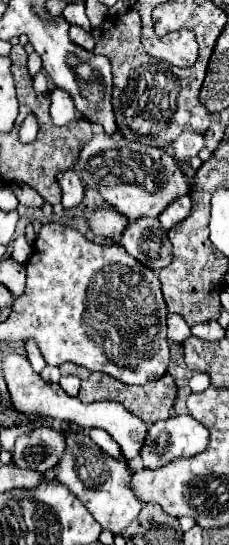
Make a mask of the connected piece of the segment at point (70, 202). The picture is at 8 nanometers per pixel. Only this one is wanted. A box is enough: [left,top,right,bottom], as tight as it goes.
[58,171,86,209]

